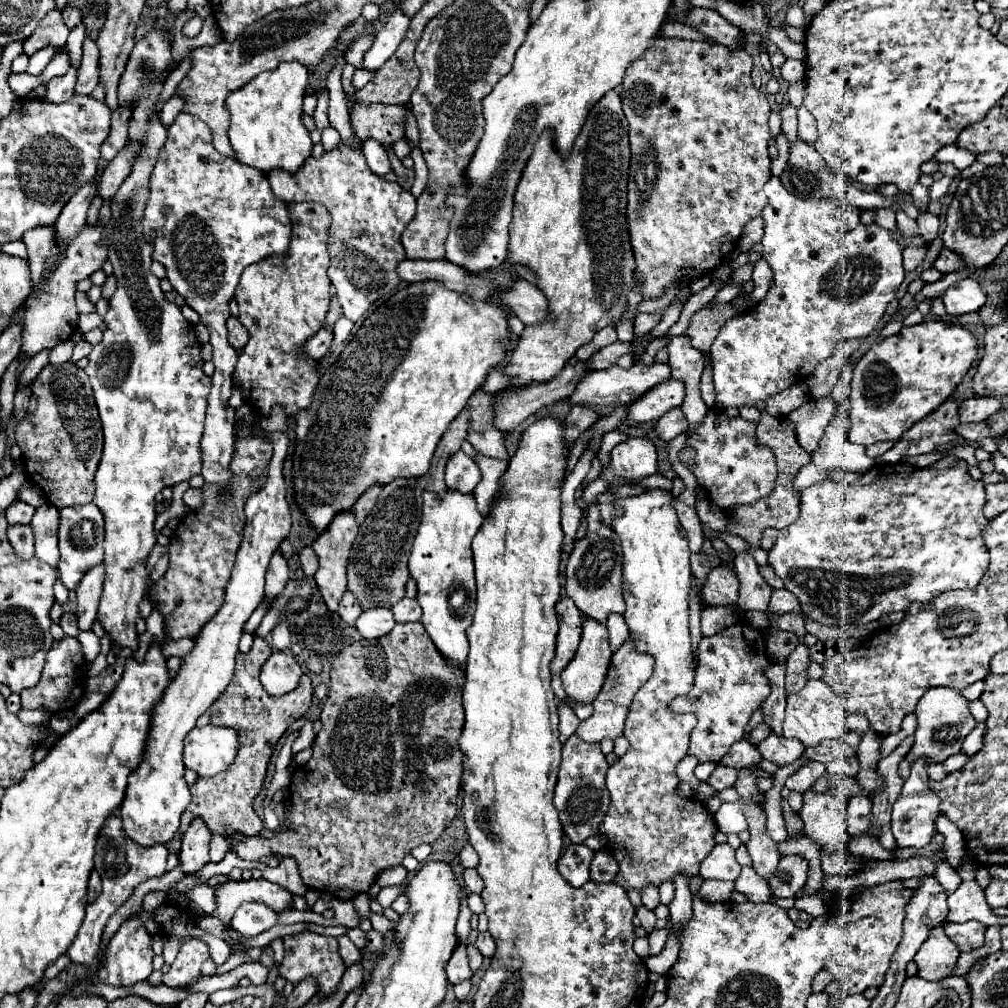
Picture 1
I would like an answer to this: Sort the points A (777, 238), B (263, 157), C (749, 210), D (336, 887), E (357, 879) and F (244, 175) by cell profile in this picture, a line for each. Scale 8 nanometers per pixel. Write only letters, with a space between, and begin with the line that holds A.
A
B
C
D E
F

